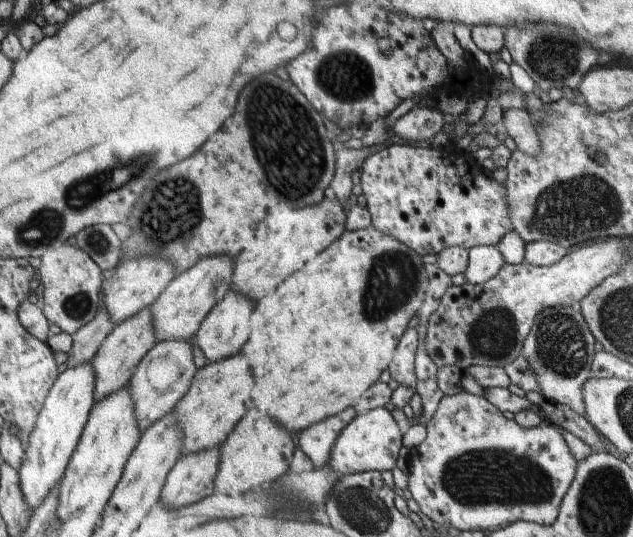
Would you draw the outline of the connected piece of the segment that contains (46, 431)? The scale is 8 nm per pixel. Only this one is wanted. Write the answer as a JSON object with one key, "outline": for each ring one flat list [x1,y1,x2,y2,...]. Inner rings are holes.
{"outline":[[92,360,68,368,52,385,36,427,29,436,22,466,18,471,24,493,23,502,28,503,30,513,54,490,54,485,67,471,69,460,76,451,76,445,80,443,88,417,97,402,96,397,97,377]]}

